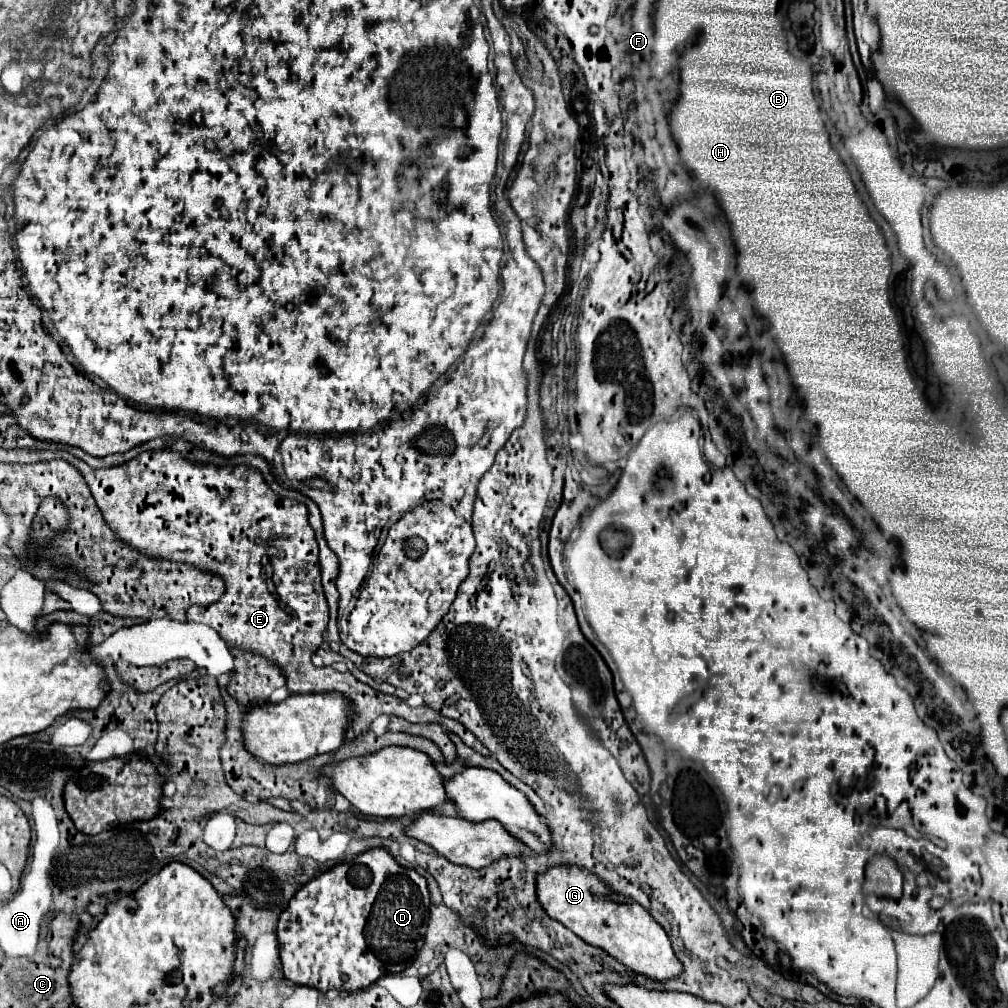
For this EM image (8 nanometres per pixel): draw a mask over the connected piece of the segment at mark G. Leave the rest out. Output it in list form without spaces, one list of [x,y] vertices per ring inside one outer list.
[[[577,867],[549,869],[537,877],[537,897],[551,919],[561,921],[585,943],[609,951],[611,957],[633,973],[655,981],[669,981],[683,973],[665,929],[639,903],[607,891],[593,873]]]

